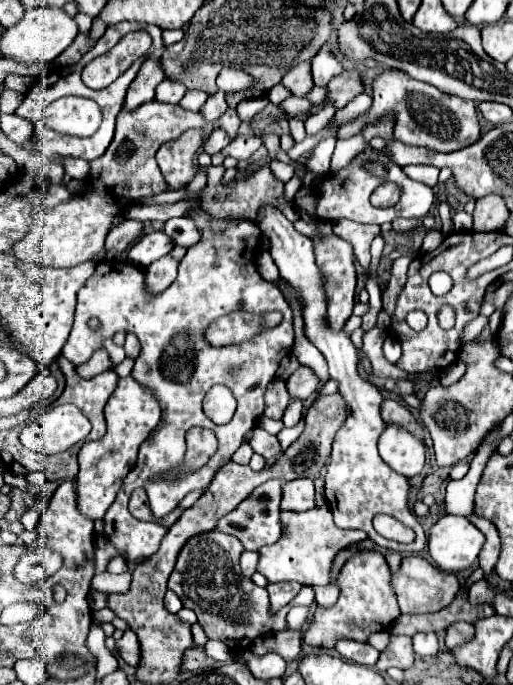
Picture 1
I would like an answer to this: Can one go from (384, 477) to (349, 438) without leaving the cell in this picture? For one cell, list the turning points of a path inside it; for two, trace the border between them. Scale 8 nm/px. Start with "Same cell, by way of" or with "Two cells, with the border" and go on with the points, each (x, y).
Same cell, by way of (369, 455)

